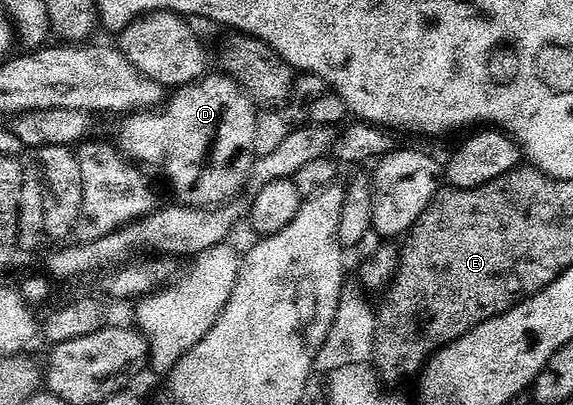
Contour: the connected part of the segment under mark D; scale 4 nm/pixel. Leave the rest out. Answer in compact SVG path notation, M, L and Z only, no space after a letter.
M221 72L216 73L210 73L189 86L180 87L174 93L177 95L174 98L172 95L160 108L122 117L121 127L117 130L117 142L115 141L116 149L130 163L158 170L169 181L169 186L177 197L174 199L191 211L209 212L232 203L235 199L233 197L244 186L246 188L250 181L250 170L255 161L253 144L258 107L245 95L235 79Z

